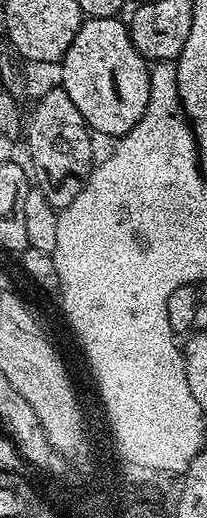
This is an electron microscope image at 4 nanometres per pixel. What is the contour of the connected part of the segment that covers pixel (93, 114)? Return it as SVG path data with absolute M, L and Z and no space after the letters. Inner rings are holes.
M84 18L77 37L73 37L73 45L69 45L61 60L61 86L69 93L73 105L77 105L81 117L85 117L88 128L114 137L127 135L141 121L145 105L149 105L151 76L148 60L135 48L128 24L121 20Z

